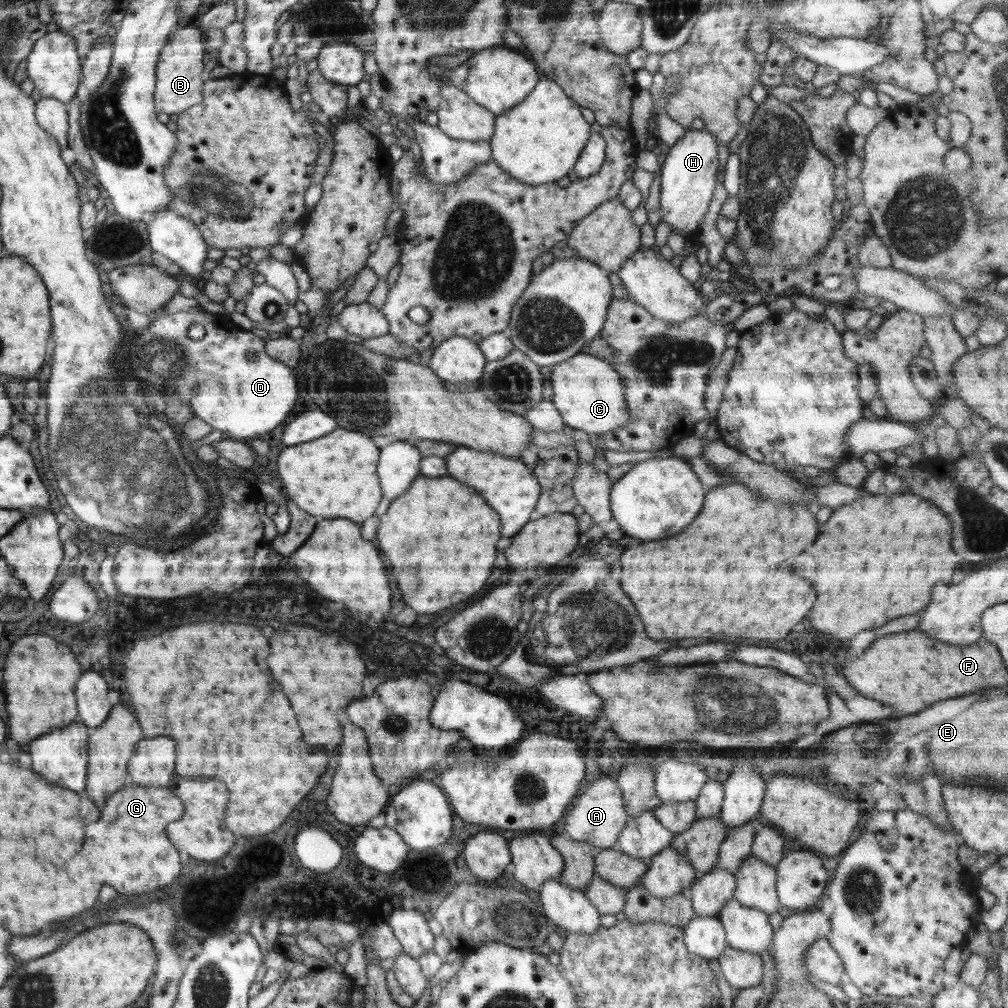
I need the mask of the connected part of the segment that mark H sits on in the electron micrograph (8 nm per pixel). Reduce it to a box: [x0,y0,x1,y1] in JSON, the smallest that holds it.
[660,128,720,238]

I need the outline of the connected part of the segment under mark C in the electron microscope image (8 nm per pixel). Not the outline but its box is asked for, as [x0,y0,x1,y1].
[551,351,632,435]

